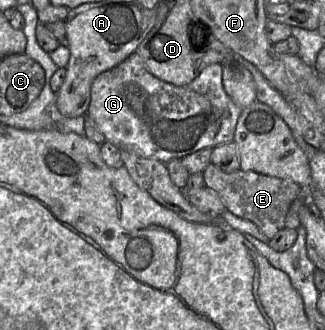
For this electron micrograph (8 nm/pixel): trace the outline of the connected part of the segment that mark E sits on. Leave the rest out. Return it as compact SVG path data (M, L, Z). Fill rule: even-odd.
M209 164L202 172L204 186L213 189L221 198L225 208L235 216L253 222L267 239L285 228L285 217L293 201L302 197L304 190L297 183L276 177L240 169L225 173Z

